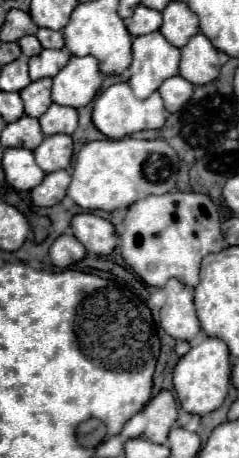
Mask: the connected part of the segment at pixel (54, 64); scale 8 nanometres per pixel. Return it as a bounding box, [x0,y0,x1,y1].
[27,50,71,80]

